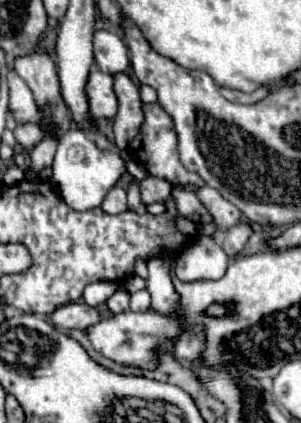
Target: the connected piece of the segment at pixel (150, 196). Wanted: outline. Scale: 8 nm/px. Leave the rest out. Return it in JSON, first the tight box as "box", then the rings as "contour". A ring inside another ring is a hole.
{"box":[139,176,173,204],"contour":[[[147,176],[145,180],[141,180],[139,188],[141,188],[141,200],[145,204],[165,202],[171,198],[171,192],[173,192],[173,184],[169,180],[155,178],[155,176]]]}

